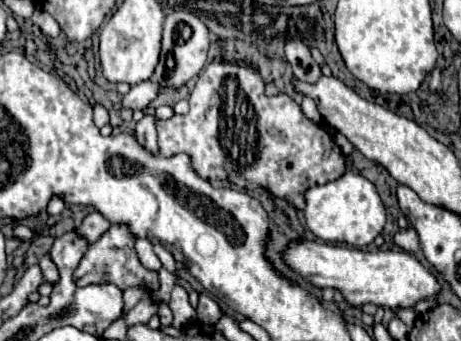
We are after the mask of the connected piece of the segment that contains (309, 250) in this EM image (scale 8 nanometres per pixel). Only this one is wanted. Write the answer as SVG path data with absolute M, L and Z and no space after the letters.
M301 241L291 243L285 251L285 261L315 287L339 289L343 297L357 307L365 303L389 309L415 307L419 301L437 299L441 293L441 283L437 277L405 251L361 251L345 245Z

